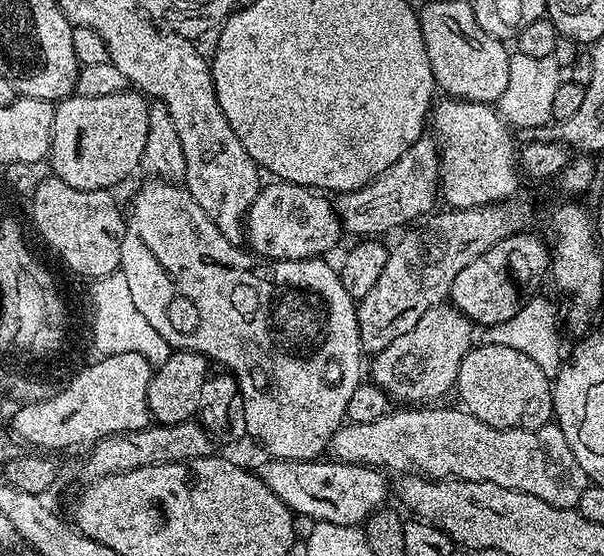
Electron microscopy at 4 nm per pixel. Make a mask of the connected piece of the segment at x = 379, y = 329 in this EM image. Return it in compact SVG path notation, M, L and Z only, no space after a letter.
M521 198L489 203L486 207L438 210L418 222L417 231L406 230L406 235L389 247L387 265L383 265L383 273L371 293L357 303L362 352L374 356L387 349L391 341L410 331L427 309L440 307L448 300L455 277L475 257L487 253L491 245L526 230L533 219L533 207Z

